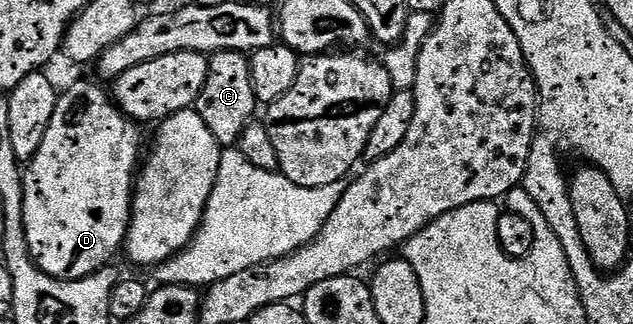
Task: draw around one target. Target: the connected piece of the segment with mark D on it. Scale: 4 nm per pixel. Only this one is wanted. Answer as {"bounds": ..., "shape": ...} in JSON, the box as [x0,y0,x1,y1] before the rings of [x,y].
{"bounds":[23,81,143,281],"shape":[[[77,81],[58,96],[47,135],[43,135],[39,151],[35,151],[23,173],[25,241],[34,265],[48,277],[78,281],[106,268],[112,262],[109,260],[122,252],[133,219],[135,178],[143,157],[141,133],[137,129],[140,129],[138,122],[118,109],[106,86],[104,89],[93,81]]]}

